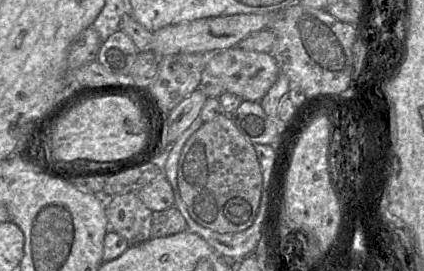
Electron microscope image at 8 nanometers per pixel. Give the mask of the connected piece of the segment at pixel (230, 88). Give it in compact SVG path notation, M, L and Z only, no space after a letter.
M233 47L208 55L202 82L219 82L227 92L243 100L260 101L277 80L279 66L270 53L255 52Z

